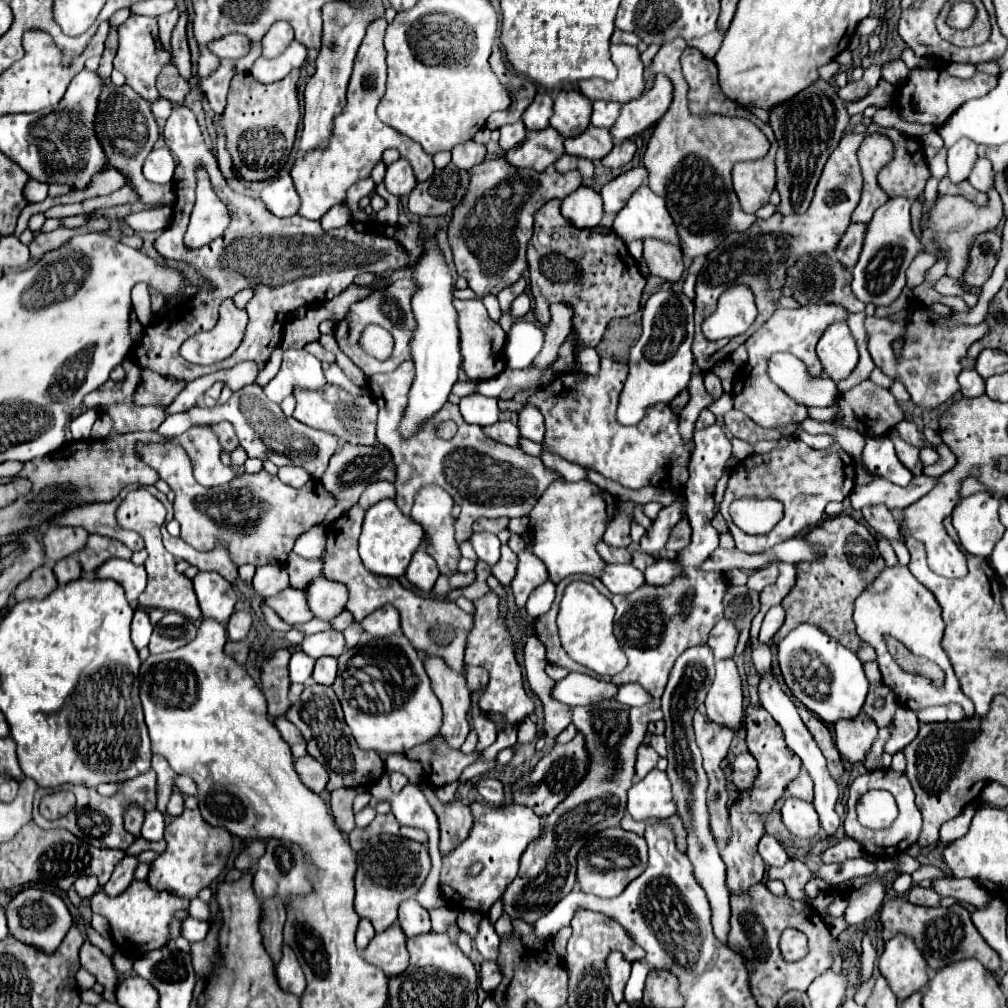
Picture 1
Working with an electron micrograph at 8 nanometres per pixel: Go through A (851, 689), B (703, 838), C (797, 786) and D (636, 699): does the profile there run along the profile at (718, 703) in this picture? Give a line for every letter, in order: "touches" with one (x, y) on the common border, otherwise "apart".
A: apart
B: touches (712, 682)
C: apart
D: apart

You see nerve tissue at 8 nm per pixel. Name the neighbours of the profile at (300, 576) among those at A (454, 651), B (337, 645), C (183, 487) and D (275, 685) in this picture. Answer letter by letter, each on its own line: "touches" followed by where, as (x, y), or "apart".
A: touches (322, 566)
B: apart
C: touches (286, 558)
D: apart

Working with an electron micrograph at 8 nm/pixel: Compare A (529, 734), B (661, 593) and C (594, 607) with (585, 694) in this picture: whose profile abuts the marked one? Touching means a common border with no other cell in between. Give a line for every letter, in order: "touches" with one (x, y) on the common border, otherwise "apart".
A: apart
B: touches (611, 682)
C: touches (597, 675)

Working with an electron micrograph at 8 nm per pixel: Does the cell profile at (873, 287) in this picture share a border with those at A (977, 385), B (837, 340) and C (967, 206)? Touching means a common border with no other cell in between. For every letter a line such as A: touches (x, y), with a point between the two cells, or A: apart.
A: apart
B: apart
C: touches (923, 245)

